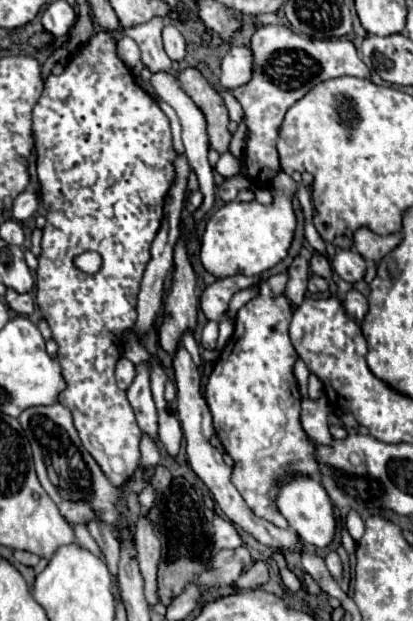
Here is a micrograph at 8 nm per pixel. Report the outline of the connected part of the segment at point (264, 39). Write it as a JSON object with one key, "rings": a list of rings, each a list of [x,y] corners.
{"rings":[[[285,25],[259,27],[251,37],[251,51],[255,55],[253,79],[231,93],[241,103],[245,125],[249,129],[249,141],[243,159],[245,171],[249,177],[257,177],[259,183],[265,185],[269,177],[275,177],[275,173],[281,169],[275,145],[287,109],[321,81],[341,75],[367,79],[369,69],[359,59],[357,49],[349,39],[309,39],[307,35],[299,35]]]}

